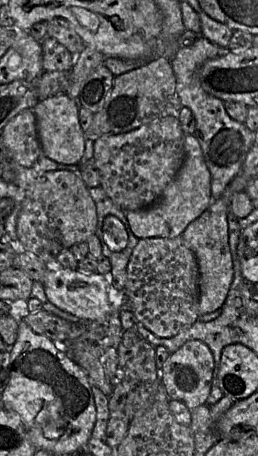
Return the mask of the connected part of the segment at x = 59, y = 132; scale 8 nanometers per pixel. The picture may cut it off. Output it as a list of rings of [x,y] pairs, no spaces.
[[[63,94],[40,100],[33,108],[33,113],[37,120],[39,142],[43,155],[57,163],[78,164],[84,154],[86,137],[79,123],[79,111],[74,99]]]

